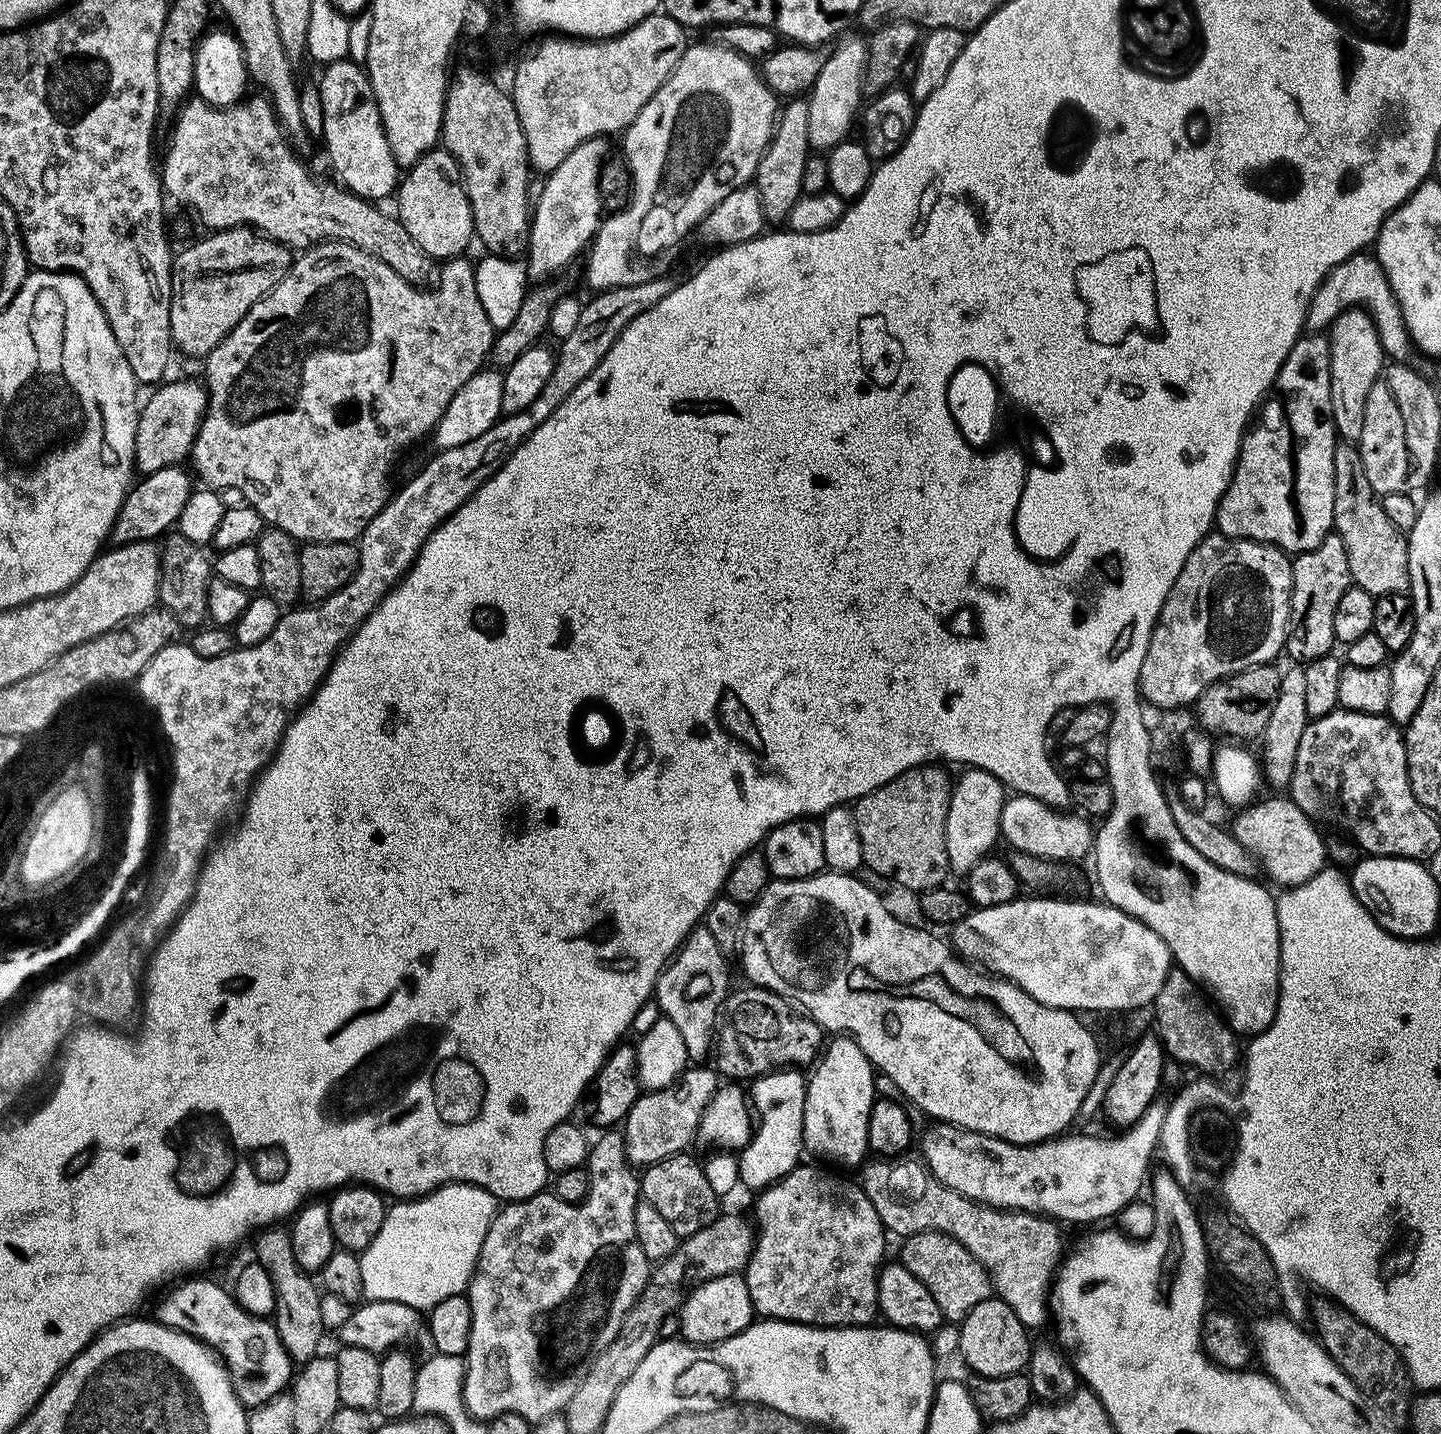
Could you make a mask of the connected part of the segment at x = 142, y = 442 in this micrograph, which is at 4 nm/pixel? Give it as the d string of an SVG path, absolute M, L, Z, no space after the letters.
M199 379L161 383L148 401L143 401L134 438L135 471L147 474L163 468L175 468L189 459L204 412L208 408L208 390Z

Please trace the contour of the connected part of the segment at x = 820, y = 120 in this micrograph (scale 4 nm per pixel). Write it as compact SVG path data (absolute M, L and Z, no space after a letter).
M856 36L843 40L841 39L835 45L836 49L828 52L826 66L822 66L822 74L818 74L818 78L810 89L810 95L807 97L810 130L814 134L820 134L820 132L851 133L848 131L851 130L855 120L857 123L858 113L862 108L860 96L862 97L864 87L864 65L868 62L868 46L863 39L859 40Z

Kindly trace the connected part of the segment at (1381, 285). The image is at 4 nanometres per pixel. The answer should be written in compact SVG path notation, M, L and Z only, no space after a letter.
M1367 251L1355 252L1353 256L1346 258L1346 262L1330 270L1330 274L1312 295L1312 301L1308 307L1307 331L1312 334L1323 333L1335 322L1338 314L1351 308L1364 308L1371 314L1385 357L1396 362L1404 362L1409 359L1408 355L1413 355L1414 345L1406 330L1406 322L1402 318L1398 298L1394 298L1394 290L1390 290L1390 282L1375 255Z

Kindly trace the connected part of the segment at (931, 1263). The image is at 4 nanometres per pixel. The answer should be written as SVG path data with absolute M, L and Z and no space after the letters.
M915 1232L913 1236L903 1237L901 1244L904 1245L900 1248L898 1263L906 1266L906 1270L910 1270L910 1274L914 1274L914 1278L918 1278L926 1290L930 1290L945 1321L963 1320L970 1310L974 1310L974 1306L978 1306L978 1302L993 1295L987 1270L981 1266L978 1258L974 1258L974 1254L970 1254L970 1250L966 1250L966 1246L962 1246L962 1242L941 1232Z

